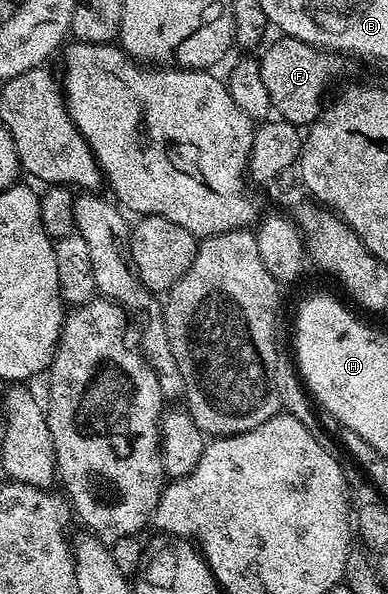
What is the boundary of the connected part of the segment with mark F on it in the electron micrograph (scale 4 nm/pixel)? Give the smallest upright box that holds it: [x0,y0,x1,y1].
[258,35,347,127]

